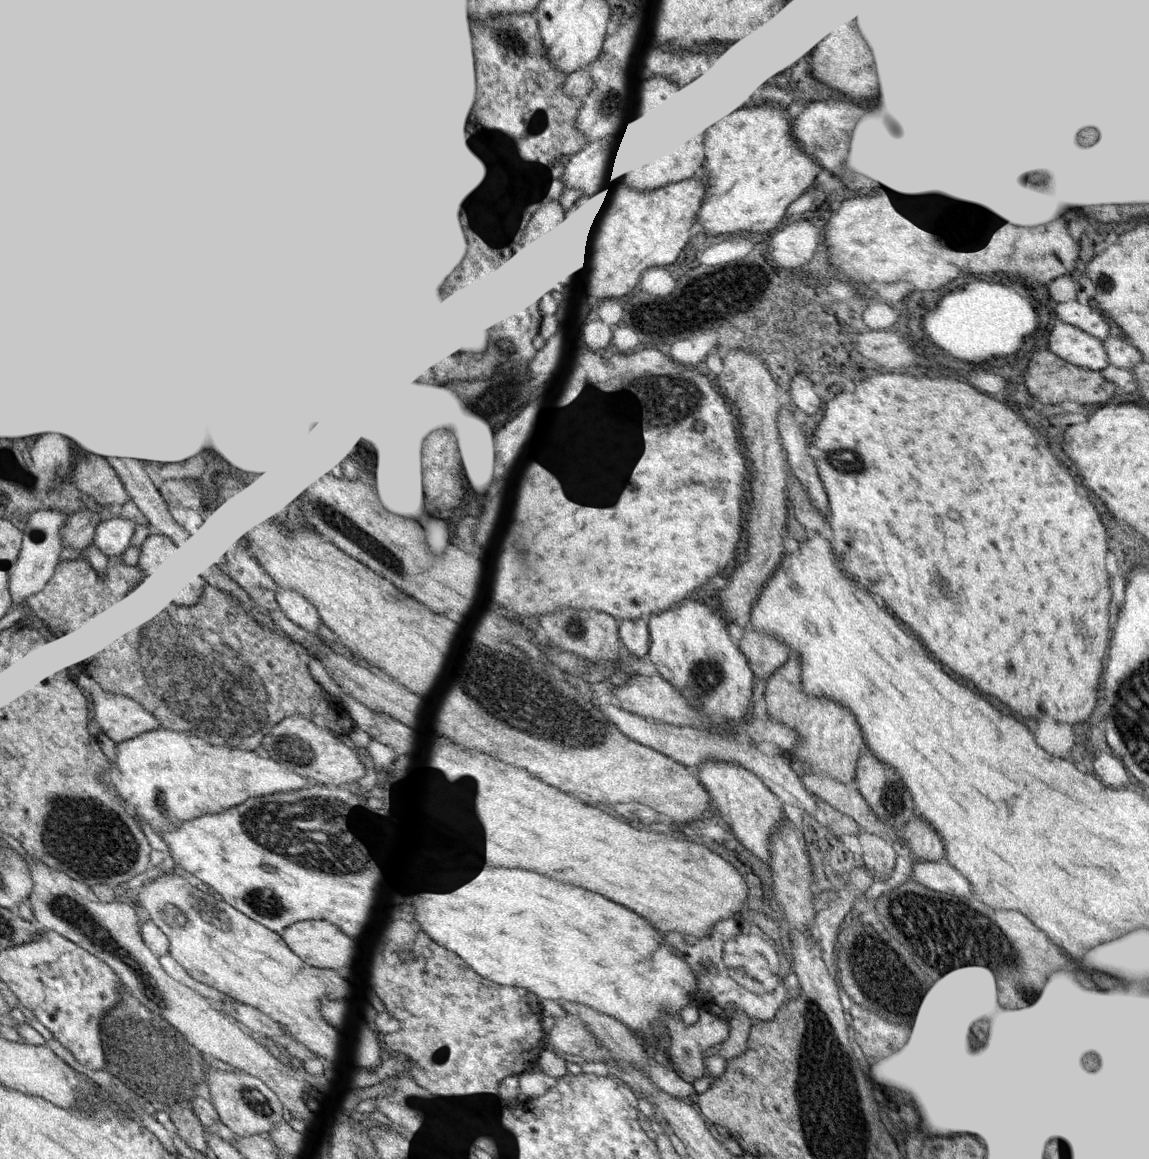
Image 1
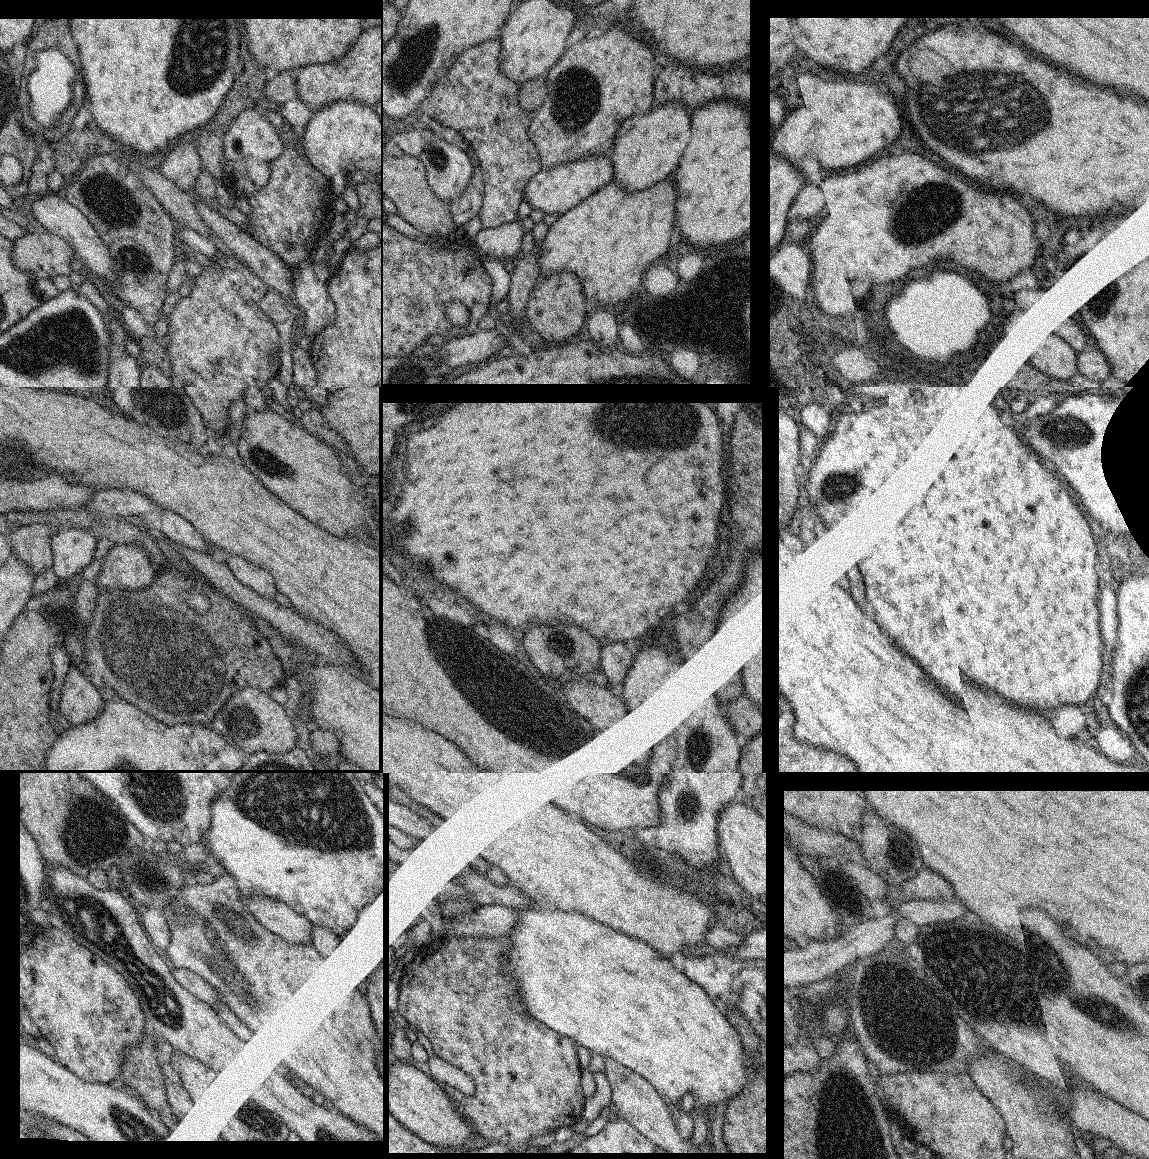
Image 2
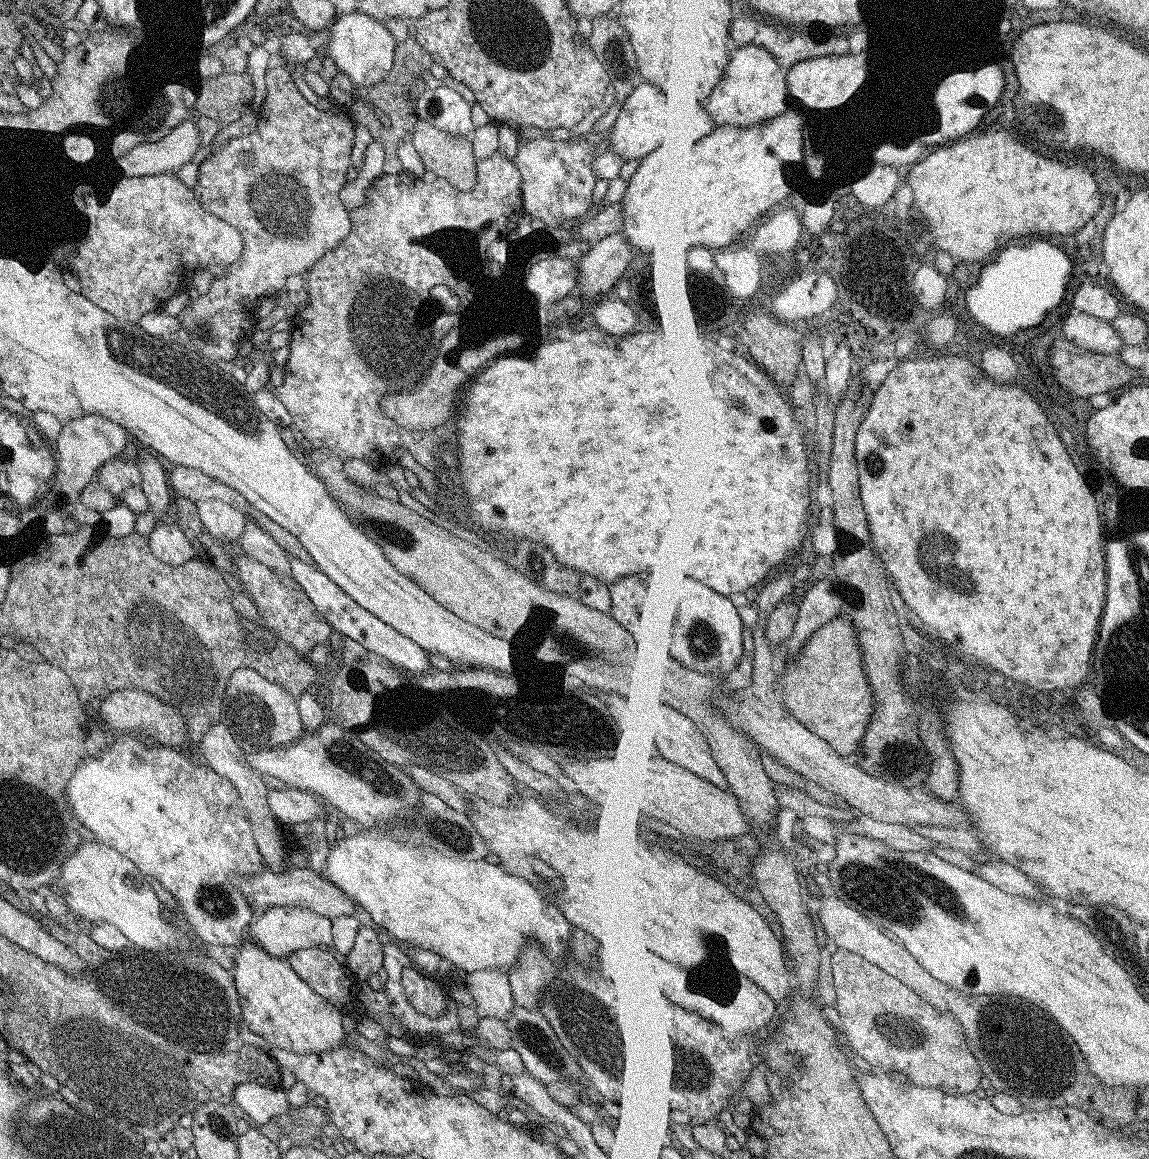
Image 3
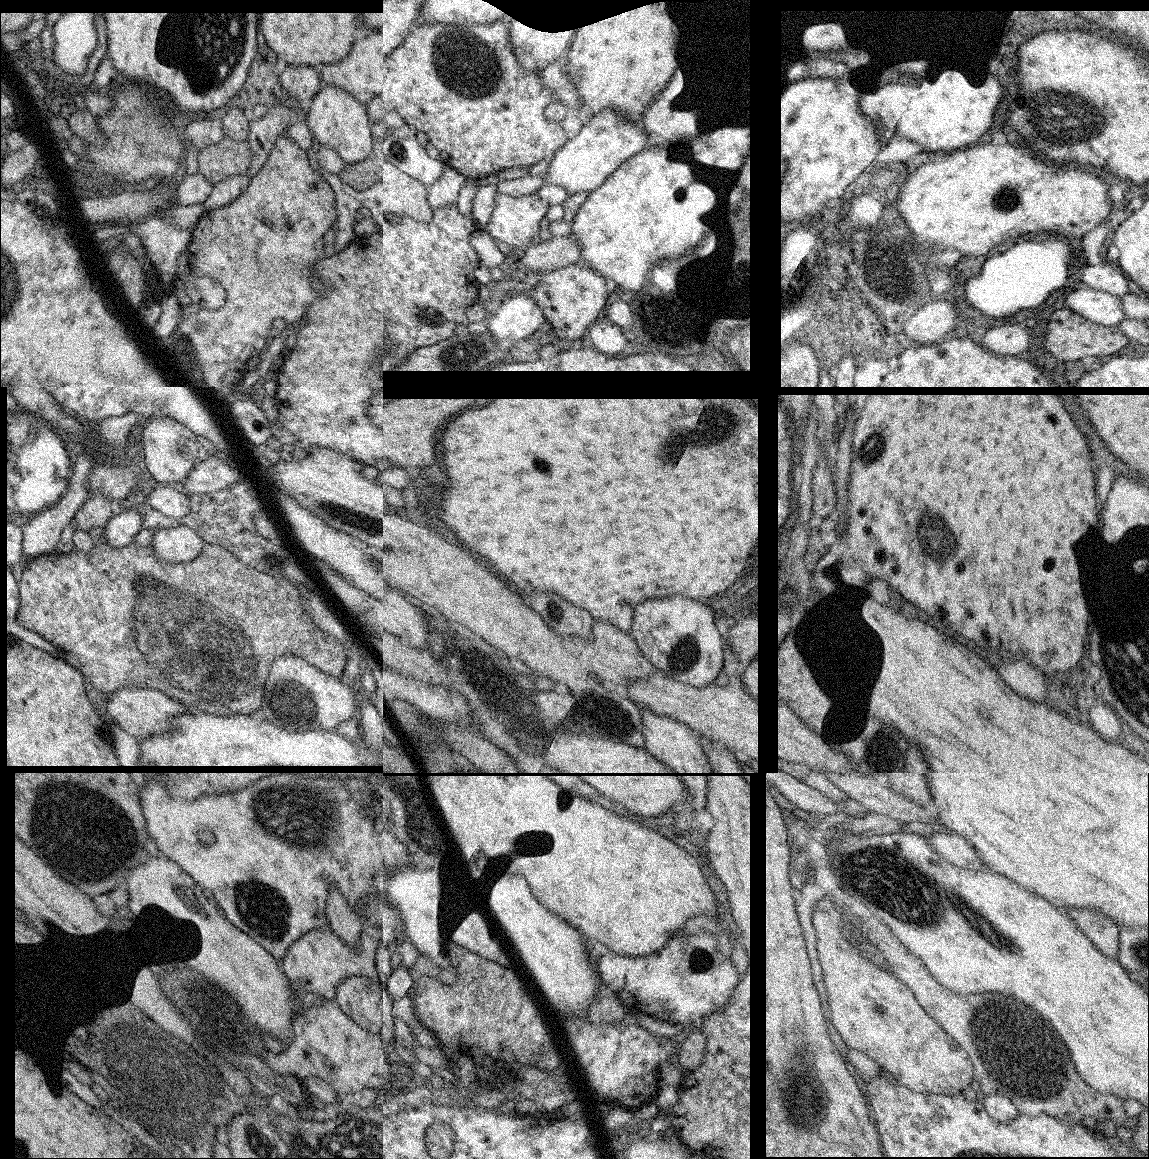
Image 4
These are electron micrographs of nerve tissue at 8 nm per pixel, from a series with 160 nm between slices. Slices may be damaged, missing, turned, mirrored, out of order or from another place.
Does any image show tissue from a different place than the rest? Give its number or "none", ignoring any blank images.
none

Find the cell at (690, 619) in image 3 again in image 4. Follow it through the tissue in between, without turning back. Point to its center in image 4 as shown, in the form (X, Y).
(677, 633)

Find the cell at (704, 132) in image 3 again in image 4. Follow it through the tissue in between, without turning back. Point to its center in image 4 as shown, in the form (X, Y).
(589, 157)

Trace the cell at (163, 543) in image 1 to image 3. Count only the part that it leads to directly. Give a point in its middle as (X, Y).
(169, 544)

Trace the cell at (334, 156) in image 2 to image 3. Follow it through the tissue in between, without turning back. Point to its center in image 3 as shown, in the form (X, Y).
(363, 50)

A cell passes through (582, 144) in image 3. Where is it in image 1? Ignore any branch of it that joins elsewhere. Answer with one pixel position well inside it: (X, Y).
(549, 220)

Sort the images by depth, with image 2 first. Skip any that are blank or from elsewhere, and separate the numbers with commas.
2, 1, 4, 3

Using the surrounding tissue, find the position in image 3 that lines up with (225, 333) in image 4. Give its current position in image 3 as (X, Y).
(245, 287)

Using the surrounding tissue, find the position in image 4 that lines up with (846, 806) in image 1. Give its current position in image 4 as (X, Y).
(813, 773)

